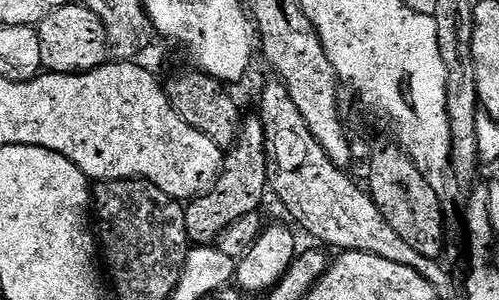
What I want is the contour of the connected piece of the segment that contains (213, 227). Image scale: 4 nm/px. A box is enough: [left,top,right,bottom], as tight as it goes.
[185,118,268,246]

